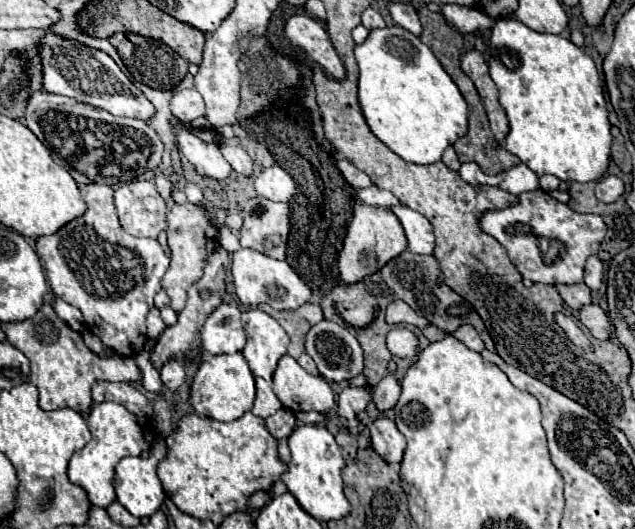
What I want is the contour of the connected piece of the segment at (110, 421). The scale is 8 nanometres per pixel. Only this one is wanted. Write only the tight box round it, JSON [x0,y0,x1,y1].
[68,402,156,508]

